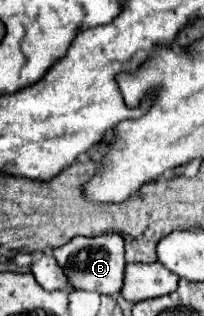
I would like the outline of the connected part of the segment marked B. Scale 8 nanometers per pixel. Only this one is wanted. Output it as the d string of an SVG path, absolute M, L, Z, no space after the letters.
M118 233L98 237L74 237L70 243L54 249L54 259L62 267L74 289L96 291L102 295L114 295L122 289L124 279L124 239Z

